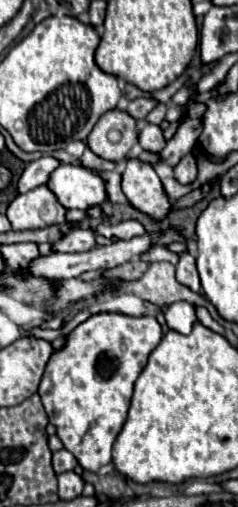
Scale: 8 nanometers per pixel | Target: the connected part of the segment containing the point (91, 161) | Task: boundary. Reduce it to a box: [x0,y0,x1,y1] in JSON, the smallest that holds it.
[78,150,118,172]

